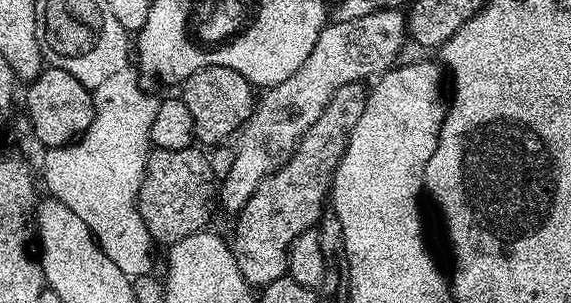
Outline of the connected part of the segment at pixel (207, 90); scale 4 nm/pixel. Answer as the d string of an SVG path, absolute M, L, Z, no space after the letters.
M208 65L205 69L195 71L195 75L191 75L180 86L179 96L187 103L187 111L191 111L194 138L207 147L228 142L252 115L255 104L254 86L243 79L239 71L231 71L231 67L222 65Z

